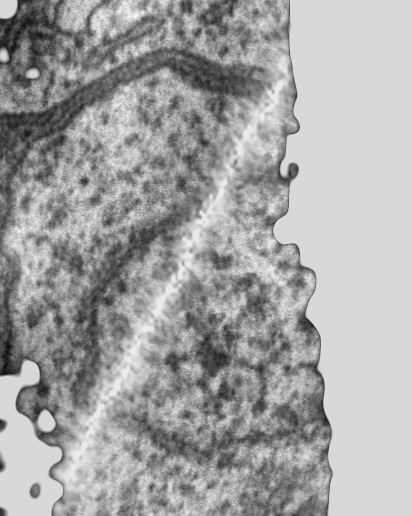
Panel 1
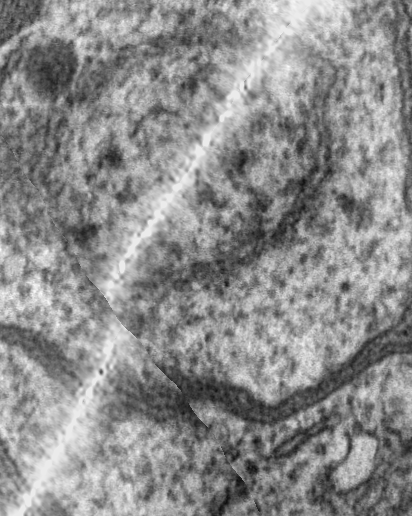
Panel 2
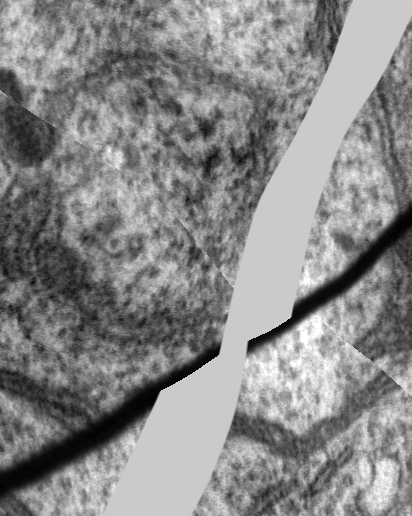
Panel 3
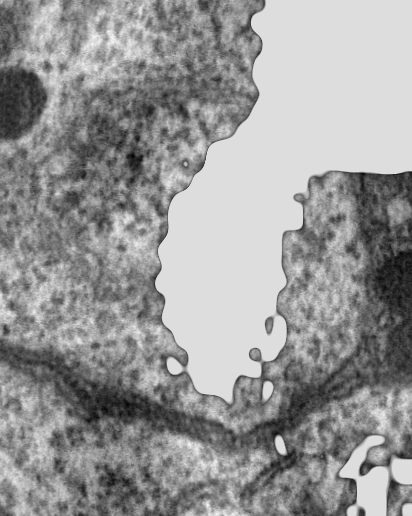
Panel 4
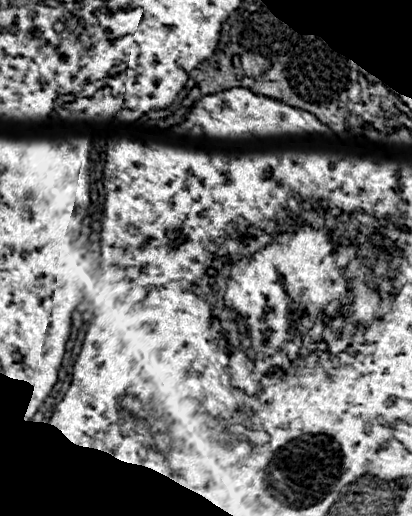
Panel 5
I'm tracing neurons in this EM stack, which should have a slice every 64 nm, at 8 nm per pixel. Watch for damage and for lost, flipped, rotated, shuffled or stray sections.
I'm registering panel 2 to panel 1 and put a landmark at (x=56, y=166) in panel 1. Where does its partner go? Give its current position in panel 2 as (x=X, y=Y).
(x=373, y=301)

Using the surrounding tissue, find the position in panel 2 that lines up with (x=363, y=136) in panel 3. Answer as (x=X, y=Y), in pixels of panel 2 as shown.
(x=376, y=95)

